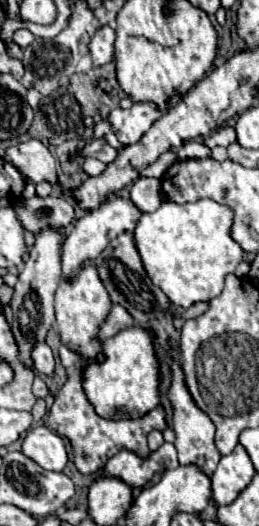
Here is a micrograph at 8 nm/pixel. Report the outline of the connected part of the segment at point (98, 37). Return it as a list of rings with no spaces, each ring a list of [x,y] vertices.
[[[102,26],[90,40],[90,58],[94,66],[104,66],[114,58],[114,30]]]

